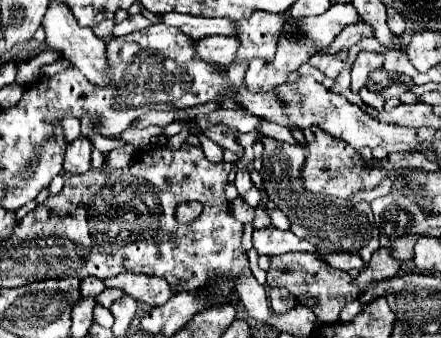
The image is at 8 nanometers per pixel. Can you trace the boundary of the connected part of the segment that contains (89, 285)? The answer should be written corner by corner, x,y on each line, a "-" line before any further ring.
87,276
87,278
81,280
81,296
83,296
83,298
85,298
85,296
97,296
97,294
101,294
103,290
105,290
105,284
103,284
103,280
99,280
99,278

